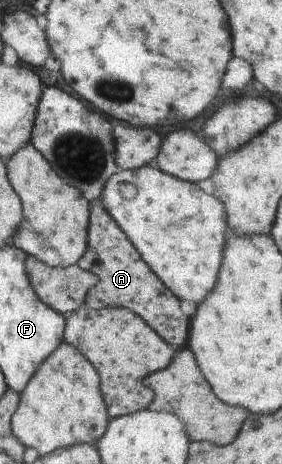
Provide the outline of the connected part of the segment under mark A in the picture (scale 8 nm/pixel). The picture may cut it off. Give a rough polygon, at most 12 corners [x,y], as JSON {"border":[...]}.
{"border":[[100,206],[77,265],[99,280],[84,305],[127,308],[172,348],[190,318]]}

